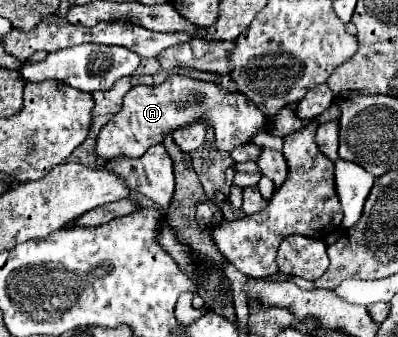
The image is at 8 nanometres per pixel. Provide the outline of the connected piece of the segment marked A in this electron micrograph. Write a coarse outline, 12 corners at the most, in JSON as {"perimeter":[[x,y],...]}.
{"perimeter":[[173,74],[133,86],[101,128],[105,162],[213,124],[223,152],[269,122],[243,94]]}

